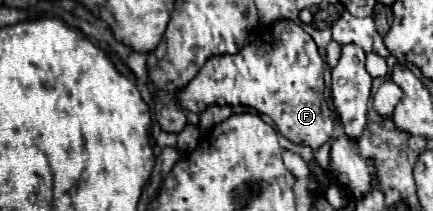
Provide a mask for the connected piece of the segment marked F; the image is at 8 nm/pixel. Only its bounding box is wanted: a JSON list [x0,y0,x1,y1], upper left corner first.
[177,20,335,148]

